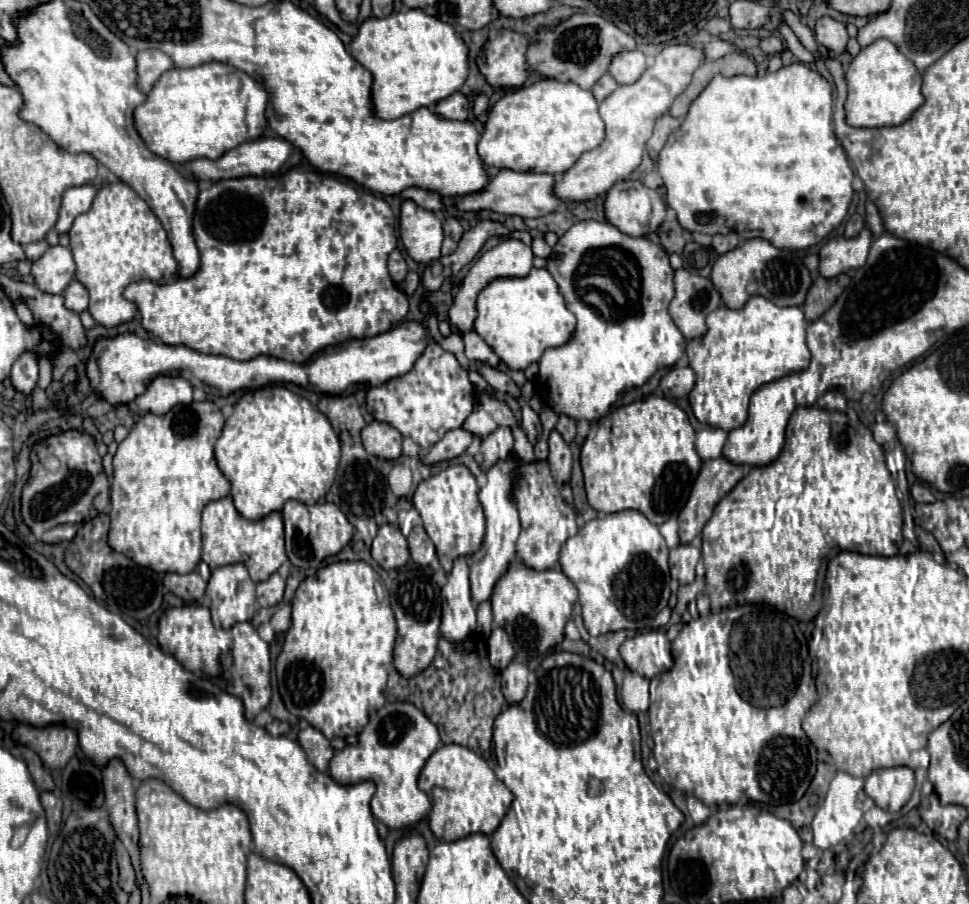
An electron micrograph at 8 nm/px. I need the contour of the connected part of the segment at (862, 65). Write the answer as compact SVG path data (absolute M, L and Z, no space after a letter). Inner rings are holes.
M876 40L874 44L860 50L860 54L852 60L852 64L846 70L846 82L848 82L848 98L846 98L846 122L850 126L858 128L878 128L878 126L898 126L912 118L912 114L924 104L924 96L920 92L922 88L922 74L914 66L910 58L906 58L890 40Z

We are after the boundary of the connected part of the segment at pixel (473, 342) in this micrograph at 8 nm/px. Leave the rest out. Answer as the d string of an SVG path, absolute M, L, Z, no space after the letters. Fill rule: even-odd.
M474 330L466 332L462 338L464 338L464 346L466 346L466 356L470 360L480 360L492 368L496 368L500 364L500 358L492 352L492 348Z

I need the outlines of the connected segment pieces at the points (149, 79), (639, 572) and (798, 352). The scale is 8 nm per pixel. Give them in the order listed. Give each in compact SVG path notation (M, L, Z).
M142 50L136 56L138 62L138 86L142 92L150 92L152 86L158 82L158 78L174 68L174 62L170 56L166 56L160 50Z
M624 510L616 514L604 514L586 522L576 536L568 538L560 554L562 572L578 588L578 600L582 604L584 626L590 636L600 636L616 630L646 630L652 624L652 618L668 604L670 598L670 572L668 572L668 548L658 532L658 526L652 524L646 516L636 510Z
M752 296L742 310L720 306L706 318L708 332L686 346L690 368L696 374L696 386L690 392L690 404L698 422L734 430L748 418L752 392L770 380L790 372L802 372L810 364L806 346L806 320L798 306L780 308L762 296Z

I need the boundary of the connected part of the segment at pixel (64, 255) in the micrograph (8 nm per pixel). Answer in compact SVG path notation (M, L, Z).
M50 246L42 258L32 262L32 276L38 288L48 294L62 294L74 280L76 264L70 248Z

